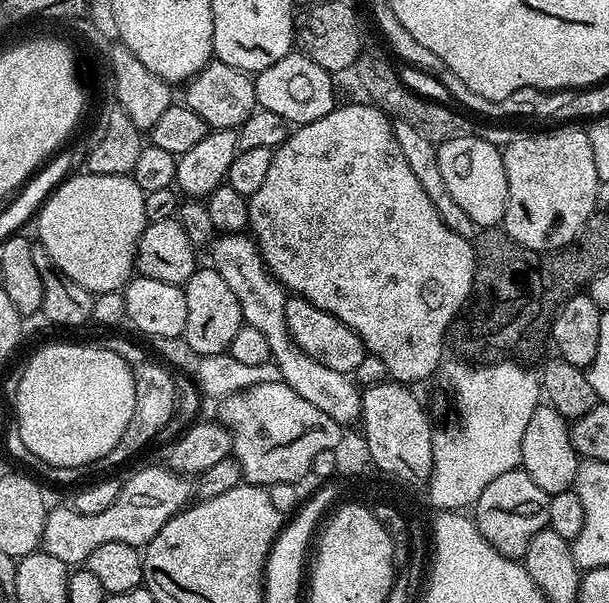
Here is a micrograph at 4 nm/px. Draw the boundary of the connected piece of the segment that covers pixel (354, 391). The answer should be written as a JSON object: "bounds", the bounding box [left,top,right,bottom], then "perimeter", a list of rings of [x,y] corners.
{"bounds":[209,232,363,426],"perimeter":[[[229,232],[216,235],[209,245],[211,252],[210,267],[225,278],[229,290],[233,290],[237,302],[241,306],[243,323],[249,326],[257,326],[265,338],[269,338],[269,350],[271,360],[279,371],[279,379],[282,383],[289,385],[305,402],[313,402],[317,410],[329,414],[333,422],[340,426],[348,426],[360,419],[359,411],[363,405],[360,385],[348,373],[329,370],[329,366],[321,366],[317,358],[309,358],[301,346],[289,334],[285,326],[285,302],[288,293],[285,291],[279,279],[267,268],[263,256],[250,235],[242,232]]]}

